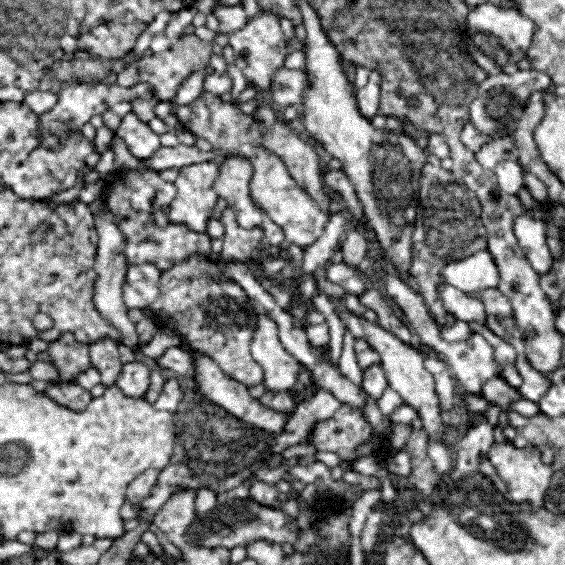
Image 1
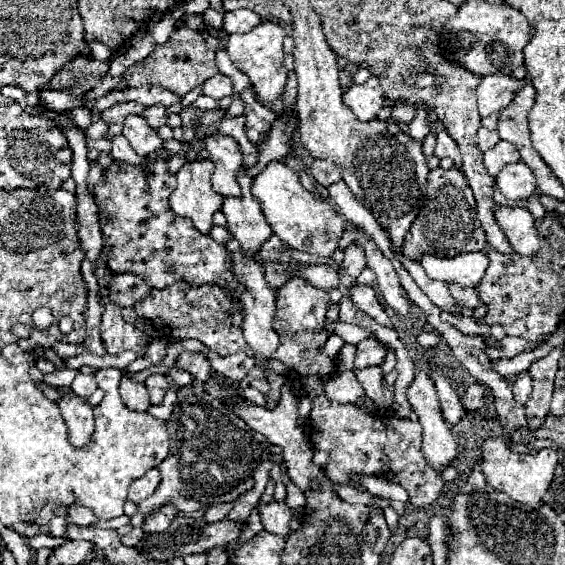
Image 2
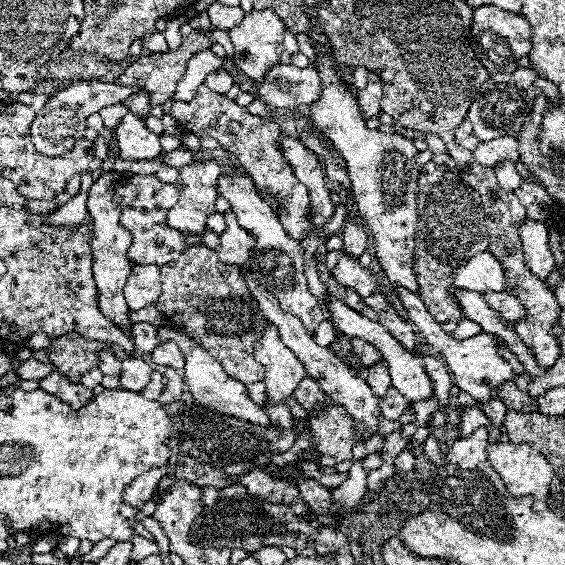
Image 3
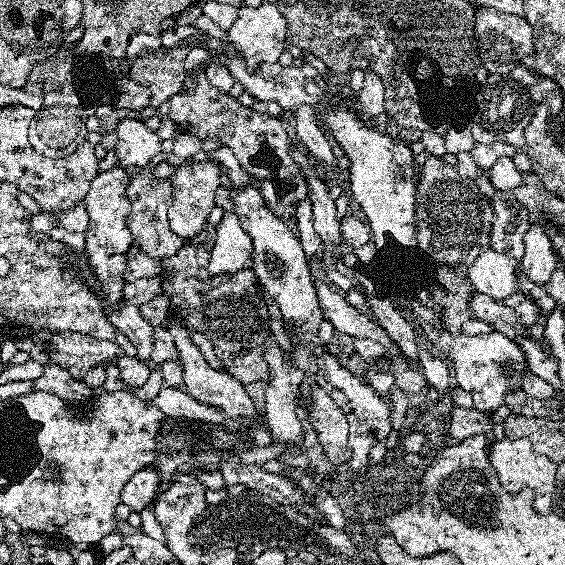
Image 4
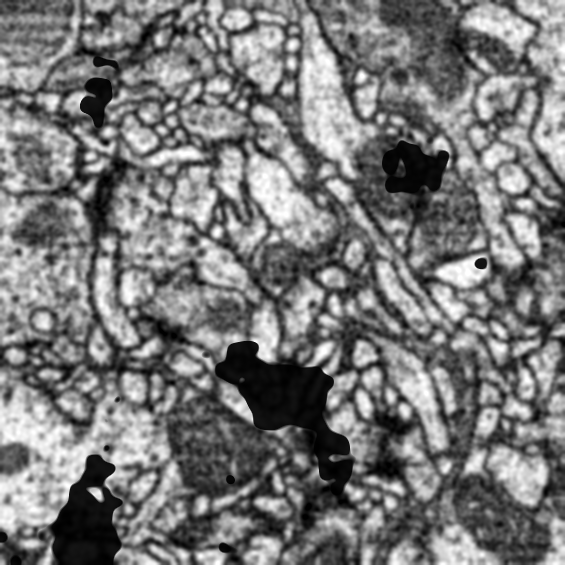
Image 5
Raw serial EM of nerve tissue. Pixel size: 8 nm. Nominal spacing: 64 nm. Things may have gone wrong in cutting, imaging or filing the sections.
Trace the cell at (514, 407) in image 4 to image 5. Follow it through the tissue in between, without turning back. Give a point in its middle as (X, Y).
(488, 394)

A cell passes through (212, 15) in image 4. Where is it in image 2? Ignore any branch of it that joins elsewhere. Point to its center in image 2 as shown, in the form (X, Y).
(242, 21)

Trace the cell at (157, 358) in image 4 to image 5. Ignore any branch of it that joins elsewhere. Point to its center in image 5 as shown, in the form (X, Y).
(182, 365)

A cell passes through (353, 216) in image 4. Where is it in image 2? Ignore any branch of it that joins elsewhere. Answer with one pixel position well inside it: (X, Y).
(355, 256)

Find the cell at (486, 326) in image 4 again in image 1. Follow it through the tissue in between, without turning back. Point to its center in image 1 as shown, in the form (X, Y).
(461, 330)

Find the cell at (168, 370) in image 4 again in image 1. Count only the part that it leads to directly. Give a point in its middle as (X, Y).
(169, 401)

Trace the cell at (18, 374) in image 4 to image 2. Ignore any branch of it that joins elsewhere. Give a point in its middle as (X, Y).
(63, 378)

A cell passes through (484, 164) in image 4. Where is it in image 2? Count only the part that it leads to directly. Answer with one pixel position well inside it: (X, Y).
(503, 153)

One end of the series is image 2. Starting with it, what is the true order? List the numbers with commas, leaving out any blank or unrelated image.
2, 5, 1, 3, 4

